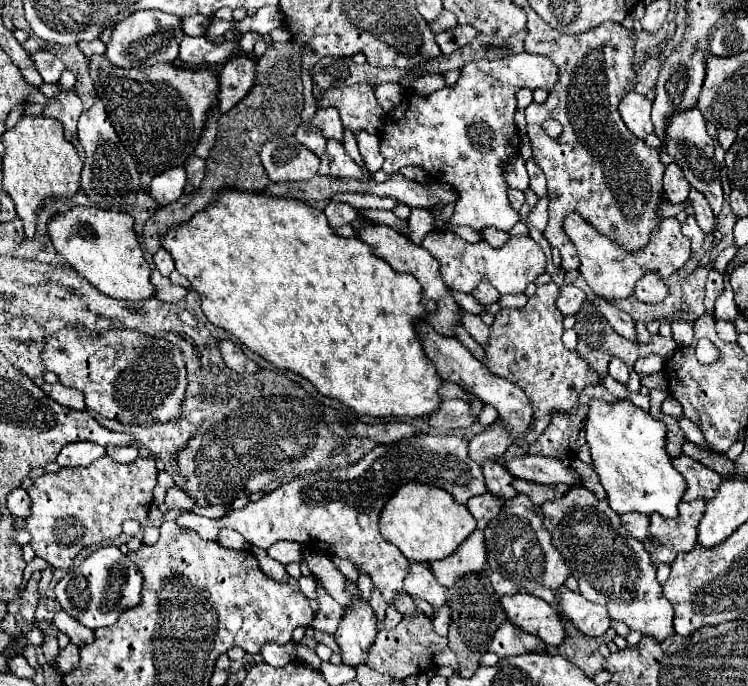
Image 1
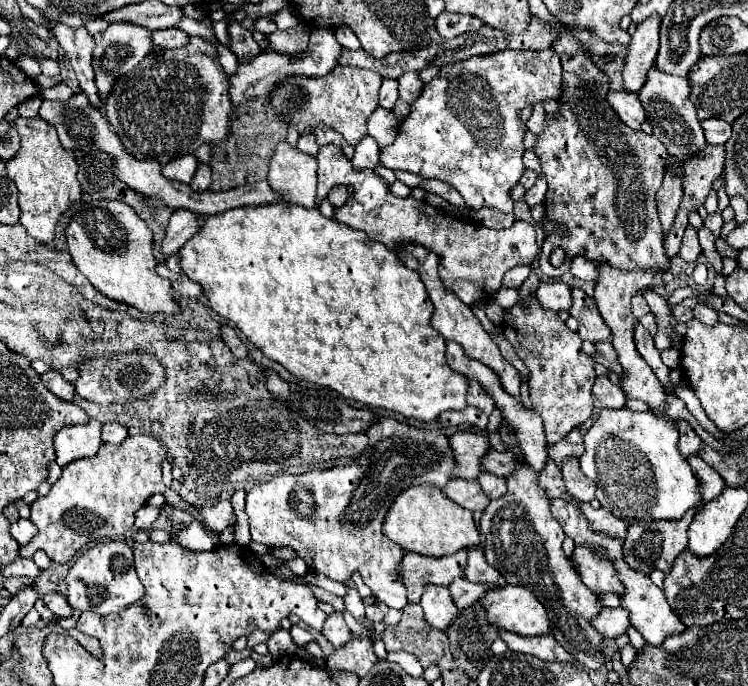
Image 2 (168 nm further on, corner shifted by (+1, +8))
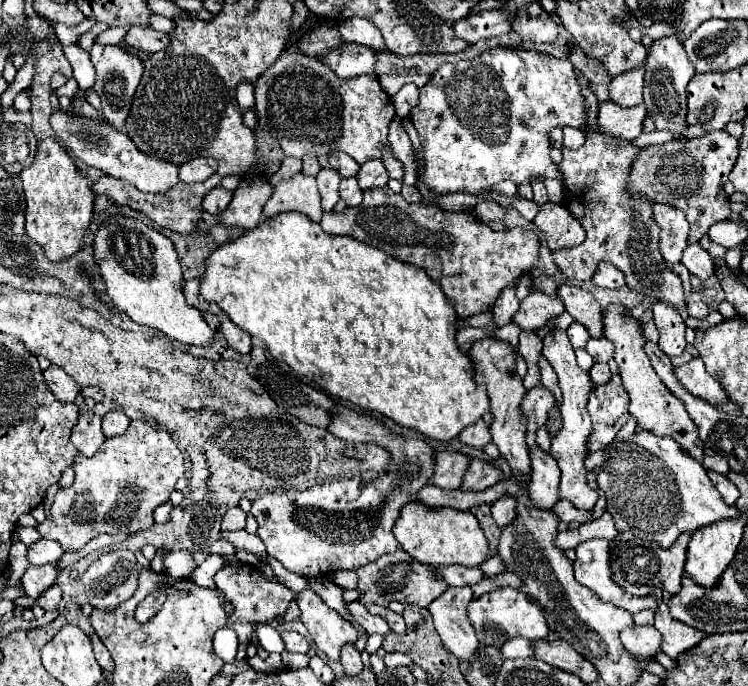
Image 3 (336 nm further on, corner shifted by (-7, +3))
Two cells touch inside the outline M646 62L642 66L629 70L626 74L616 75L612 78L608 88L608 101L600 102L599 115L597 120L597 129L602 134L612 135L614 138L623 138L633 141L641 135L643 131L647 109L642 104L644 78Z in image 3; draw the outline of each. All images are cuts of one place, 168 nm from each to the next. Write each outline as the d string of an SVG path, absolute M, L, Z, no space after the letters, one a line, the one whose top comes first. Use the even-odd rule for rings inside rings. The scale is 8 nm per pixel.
M643 62L642 66L612 78L608 88L610 102L617 103L620 107L642 104L645 70L646 62Z
M608 99L599 104L597 129L602 134L633 141L641 135L646 115L648 115L647 109L643 104L635 107L620 107Z

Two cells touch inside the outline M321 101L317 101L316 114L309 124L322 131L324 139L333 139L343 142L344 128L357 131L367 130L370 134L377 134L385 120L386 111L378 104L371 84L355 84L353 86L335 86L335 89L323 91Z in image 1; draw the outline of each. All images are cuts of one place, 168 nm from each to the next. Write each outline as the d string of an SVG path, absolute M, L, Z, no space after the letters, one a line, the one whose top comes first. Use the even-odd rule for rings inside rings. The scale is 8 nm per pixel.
M355 84L353 86L335 86L335 89L323 91L319 107L337 108L342 124L352 130L367 130L377 134L385 120L386 111L378 104L371 84Z
M332 106L319 107L316 114L312 116L309 124L322 131L324 139L333 139L343 142L343 133L345 126L340 120L337 108Z

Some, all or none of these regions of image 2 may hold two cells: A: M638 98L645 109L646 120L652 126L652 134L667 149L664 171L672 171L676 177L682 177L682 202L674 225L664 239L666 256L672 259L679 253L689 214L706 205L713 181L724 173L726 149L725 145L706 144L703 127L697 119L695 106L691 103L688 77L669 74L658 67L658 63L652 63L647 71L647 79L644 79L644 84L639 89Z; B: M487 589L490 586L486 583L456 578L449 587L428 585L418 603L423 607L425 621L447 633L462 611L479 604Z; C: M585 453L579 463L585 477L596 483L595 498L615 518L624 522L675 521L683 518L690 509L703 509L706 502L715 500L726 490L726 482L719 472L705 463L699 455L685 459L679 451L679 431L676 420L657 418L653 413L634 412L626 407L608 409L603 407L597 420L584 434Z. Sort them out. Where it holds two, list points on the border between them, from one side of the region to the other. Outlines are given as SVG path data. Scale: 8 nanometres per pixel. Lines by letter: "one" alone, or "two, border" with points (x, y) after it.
A: two, border (706, 145), (690, 156), (681, 159), (670, 153), (668, 154)
B: two, border (449, 587), (450, 595), (460, 612)
C: two, border (687, 459), (686, 462), (690, 470), (700, 483), (701, 496), (706, 501)

